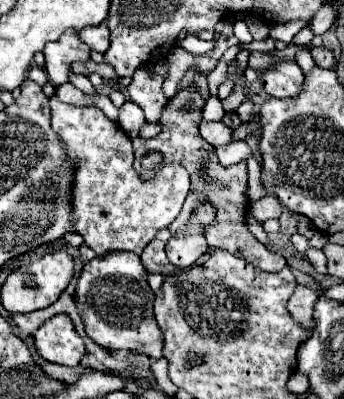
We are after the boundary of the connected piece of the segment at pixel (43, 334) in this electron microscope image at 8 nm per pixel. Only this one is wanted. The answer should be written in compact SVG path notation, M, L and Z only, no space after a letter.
M60 313L48 319L34 335L36 351L50 363L58 365L78 365L86 355L82 337L76 333L70 315Z

